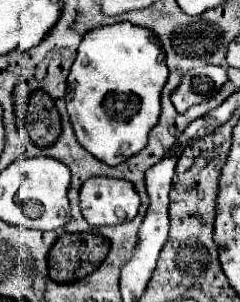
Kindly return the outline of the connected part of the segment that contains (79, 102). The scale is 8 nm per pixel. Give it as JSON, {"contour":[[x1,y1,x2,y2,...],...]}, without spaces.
{"contour":[[131,22,95,28,83,38,67,78,67,112,77,142,97,160,119,166,147,146,149,130,159,120,161,88,169,74,161,54,157,38]]}

